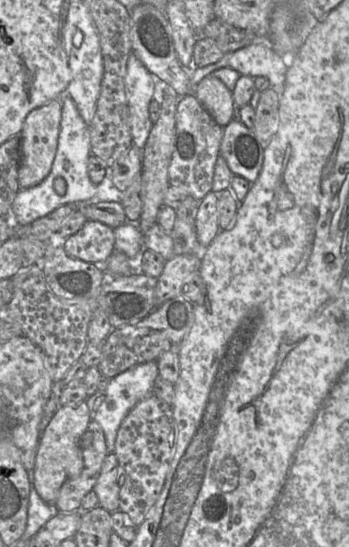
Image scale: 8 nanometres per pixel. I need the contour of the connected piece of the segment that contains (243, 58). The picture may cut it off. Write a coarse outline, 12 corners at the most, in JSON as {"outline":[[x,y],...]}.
{"outline":[[268,38],[227,52],[220,61],[186,68],[196,85],[213,71],[229,67],[240,75],[263,76],[280,96],[288,59]]}

